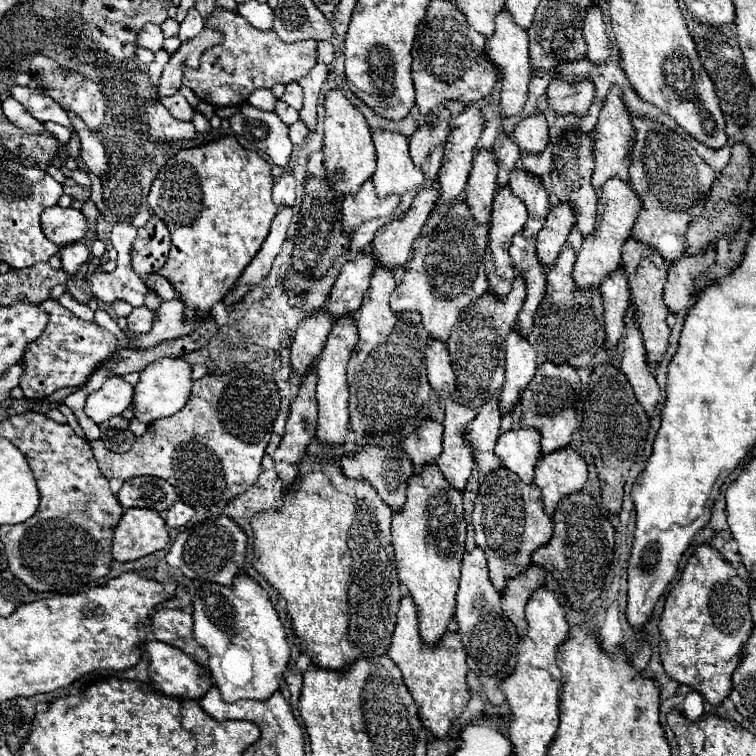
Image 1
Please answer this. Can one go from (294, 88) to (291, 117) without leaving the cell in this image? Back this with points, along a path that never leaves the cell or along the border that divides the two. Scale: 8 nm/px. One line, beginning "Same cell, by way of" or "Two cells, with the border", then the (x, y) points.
Two cells, with the border (279, 99), (283, 100), (286, 104), (293, 106), (294, 108), (296, 108), (296, 110), (299, 111)

